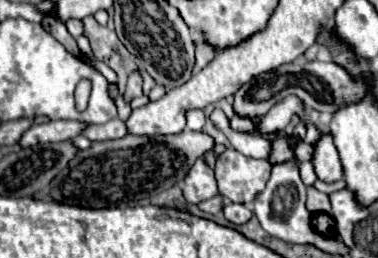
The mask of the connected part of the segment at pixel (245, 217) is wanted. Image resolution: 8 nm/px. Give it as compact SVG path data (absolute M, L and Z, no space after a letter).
M228 202L228 204L224 204L224 216L232 224L244 224L244 222L248 222L252 218L252 212L244 204Z

